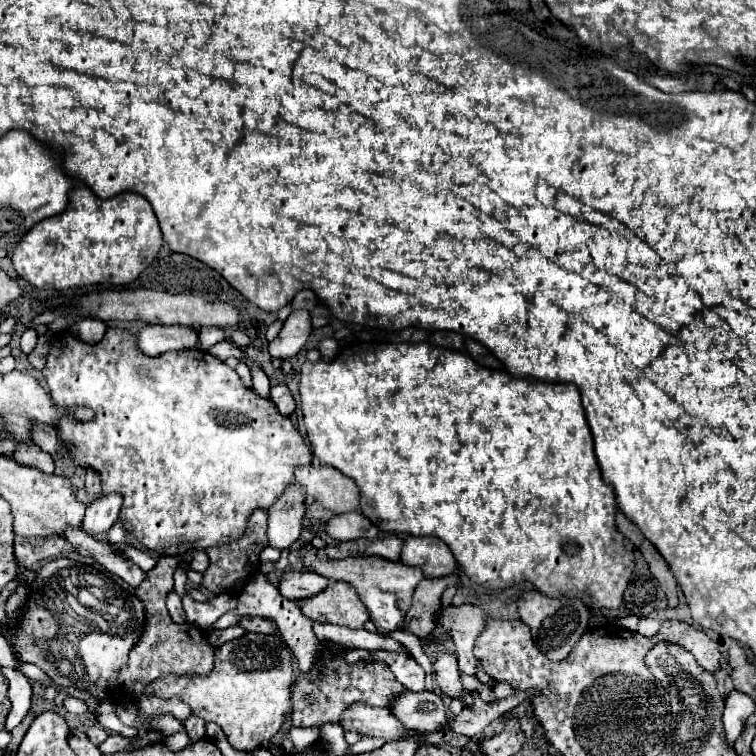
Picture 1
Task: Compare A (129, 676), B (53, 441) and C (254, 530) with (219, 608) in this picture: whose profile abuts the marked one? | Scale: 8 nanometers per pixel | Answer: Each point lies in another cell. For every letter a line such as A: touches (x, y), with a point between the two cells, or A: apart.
A: touches (195, 626)
B: apart
C: touches (226, 592)

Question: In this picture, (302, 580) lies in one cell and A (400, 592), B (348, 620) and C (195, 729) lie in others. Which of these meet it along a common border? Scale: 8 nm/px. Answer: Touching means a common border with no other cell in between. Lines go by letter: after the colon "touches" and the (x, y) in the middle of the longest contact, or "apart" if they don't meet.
A: touches (317, 573)
B: touches (313, 595)
C: apart

